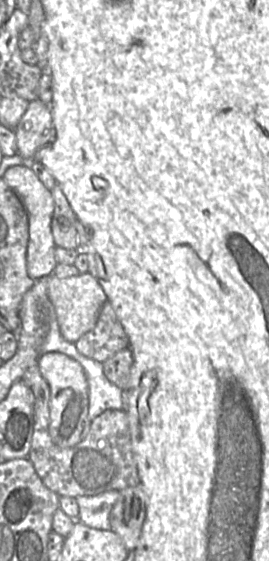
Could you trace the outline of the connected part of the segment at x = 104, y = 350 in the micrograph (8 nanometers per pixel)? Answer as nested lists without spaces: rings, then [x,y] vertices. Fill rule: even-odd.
[[[109,301],[102,306],[94,328],[74,344],[80,354],[100,363],[128,348],[128,336]]]

